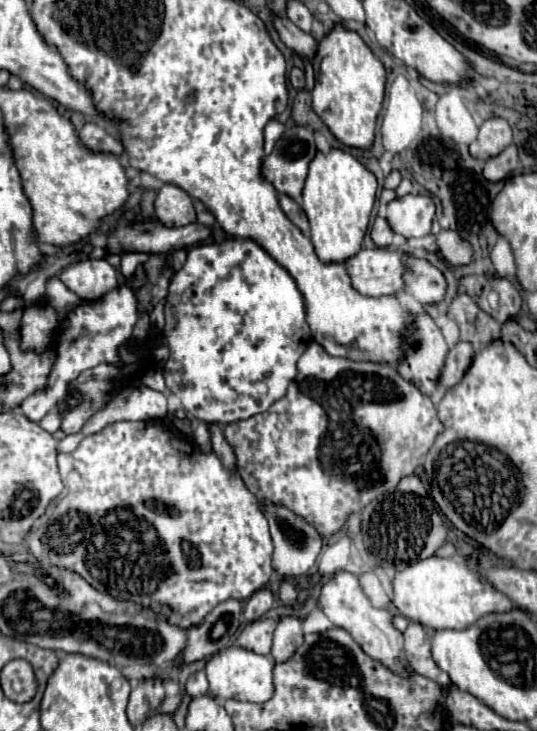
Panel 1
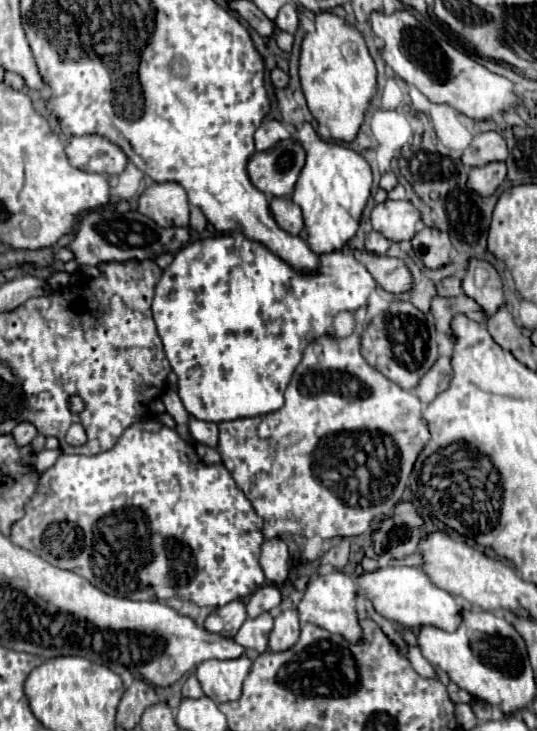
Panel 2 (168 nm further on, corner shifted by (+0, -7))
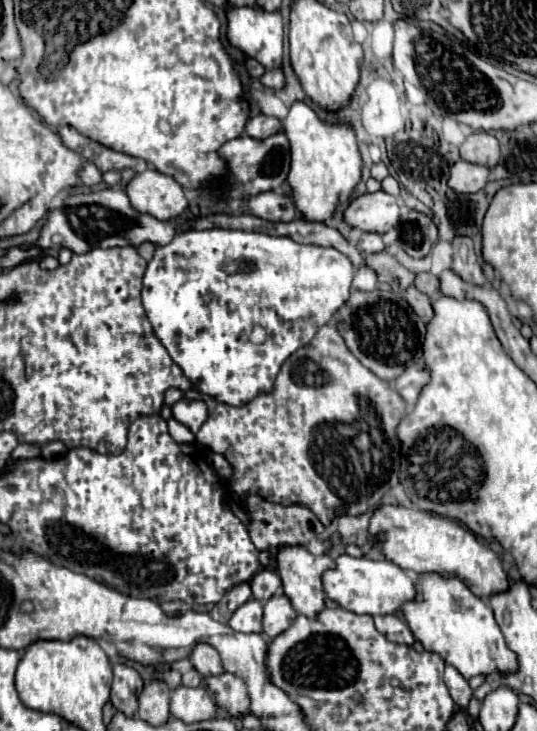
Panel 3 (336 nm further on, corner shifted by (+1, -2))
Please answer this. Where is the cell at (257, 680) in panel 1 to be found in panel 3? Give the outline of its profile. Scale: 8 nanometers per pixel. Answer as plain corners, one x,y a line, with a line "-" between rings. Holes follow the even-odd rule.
198,643
192,653
190,653
190,663
194,665
194,669
206,677
206,675
220,675
224,669
222,669
222,663
220,663
220,655
218,651
208,645
208,643

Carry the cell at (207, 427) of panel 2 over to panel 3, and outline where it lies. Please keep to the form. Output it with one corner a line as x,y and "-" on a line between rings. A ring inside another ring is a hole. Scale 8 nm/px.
180,399
178,403
172,405
172,415
176,421
184,423
186,427
190,427
194,433
202,427
202,423
206,421
206,405
202,401
190,401
190,399

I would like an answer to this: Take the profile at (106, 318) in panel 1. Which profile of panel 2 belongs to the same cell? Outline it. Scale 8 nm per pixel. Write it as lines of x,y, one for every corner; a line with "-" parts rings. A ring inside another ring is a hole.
19,422
13,428
13,436
17,444
29,444
37,436
37,428
31,422

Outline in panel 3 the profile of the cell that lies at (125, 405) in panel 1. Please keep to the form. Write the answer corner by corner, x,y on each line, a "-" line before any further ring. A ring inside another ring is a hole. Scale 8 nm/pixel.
170,419
168,421
168,429
170,429
170,435
174,441
178,443
196,443
196,435
182,423
178,423
176,419

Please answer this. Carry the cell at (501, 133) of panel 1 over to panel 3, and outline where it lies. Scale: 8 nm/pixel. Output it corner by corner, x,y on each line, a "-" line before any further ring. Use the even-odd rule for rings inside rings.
486,131
472,133
460,147
460,157
468,163
476,163
492,169
500,159
498,139

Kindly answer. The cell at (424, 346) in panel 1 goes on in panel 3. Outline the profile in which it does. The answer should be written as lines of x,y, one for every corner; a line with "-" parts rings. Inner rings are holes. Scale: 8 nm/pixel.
352,291
350,299
334,315
336,329
344,337
348,351
376,377
390,381
396,379
406,369
406,359
416,361
422,351
424,325
412,307
398,295
390,291

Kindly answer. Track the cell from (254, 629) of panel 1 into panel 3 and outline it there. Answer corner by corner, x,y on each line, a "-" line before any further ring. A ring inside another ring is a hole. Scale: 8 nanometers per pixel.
248,599
244,605
240,605
232,613
228,625
240,633
260,633
262,631
262,603
256,599

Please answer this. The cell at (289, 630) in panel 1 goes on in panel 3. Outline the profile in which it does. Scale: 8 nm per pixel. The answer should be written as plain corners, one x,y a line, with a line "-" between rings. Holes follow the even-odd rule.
272,595
266,603
264,603
264,617
262,617
262,629
268,637
276,637
282,631
286,631
286,627
290,627
290,623
296,619
296,611
290,605
290,599
286,595

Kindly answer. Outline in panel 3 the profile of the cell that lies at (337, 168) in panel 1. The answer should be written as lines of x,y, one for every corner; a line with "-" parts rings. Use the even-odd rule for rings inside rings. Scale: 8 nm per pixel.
294,101
282,119
282,131
290,141
288,183
294,189
296,209
306,221
326,221
338,203
346,201
362,177
362,157
350,123
326,123
306,103

